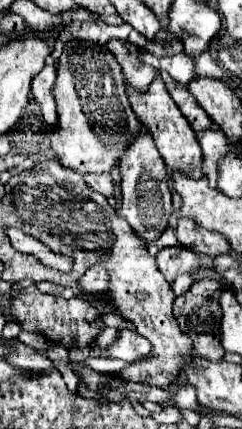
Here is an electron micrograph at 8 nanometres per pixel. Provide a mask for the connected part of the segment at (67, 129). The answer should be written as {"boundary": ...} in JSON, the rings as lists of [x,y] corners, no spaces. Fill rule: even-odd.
{"boundary":[[[94,42],[66,44],[58,60],[54,94],[58,124],[52,130],[50,148],[64,168],[80,174],[112,172],[126,154],[126,148],[144,132],[144,126],[138,122],[128,102],[122,70],[106,46]]]}

